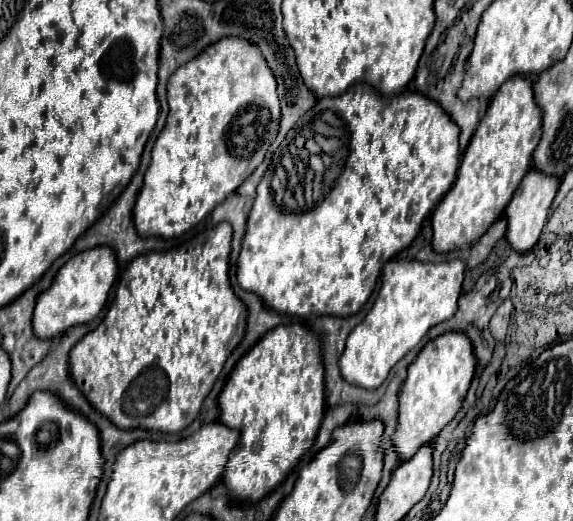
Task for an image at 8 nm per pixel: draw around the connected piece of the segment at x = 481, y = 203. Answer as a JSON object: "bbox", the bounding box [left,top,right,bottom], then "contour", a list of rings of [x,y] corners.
{"bbox":[432,77,542,253],"contour":[[[510,77],[492,97],[488,111],[462,157],[452,189],[432,213],[432,247],[436,253],[472,247],[472,243],[476,243],[488,227],[504,215],[516,187],[530,169],[530,159],[540,141],[540,133],[542,113],[534,101],[530,79]]]}

